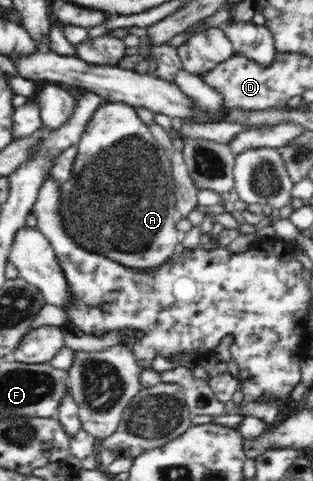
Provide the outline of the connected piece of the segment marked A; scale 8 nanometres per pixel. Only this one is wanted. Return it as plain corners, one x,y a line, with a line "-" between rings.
115,102
106,103
97,108
93,112
93,116
86,125
85,130
77,145
78,152
71,168
70,178
67,181
59,182
58,190
61,191
61,198
59,198
58,210
61,213
61,220
64,223
65,231
69,233
71,239
76,242
88,252
94,255
102,255
113,260
113,263
119,263
123,267
135,269
137,271
153,271
159,269
162,265
173,260
180,251
179,246
184,240
184,233
177,230
177,222
181,220
181,216
176,209
176,196
174,195
174,178
171,172
172,162
170,154
168,154
163,147
157,143
155,137
149,129
149,125
143,122
139,117
134,107
128,104

